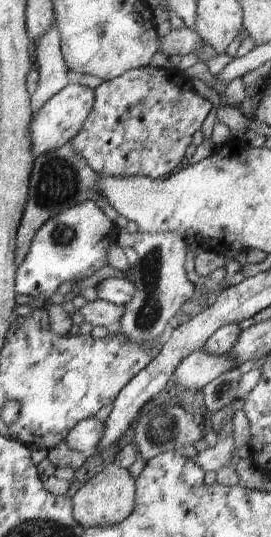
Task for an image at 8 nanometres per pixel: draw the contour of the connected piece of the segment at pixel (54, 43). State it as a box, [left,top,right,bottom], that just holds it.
[30,19,72,116]

